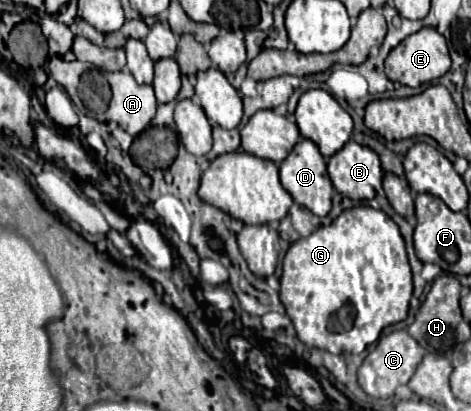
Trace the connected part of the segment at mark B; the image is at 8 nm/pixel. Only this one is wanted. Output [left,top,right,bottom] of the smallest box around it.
[328,140,382,200]

